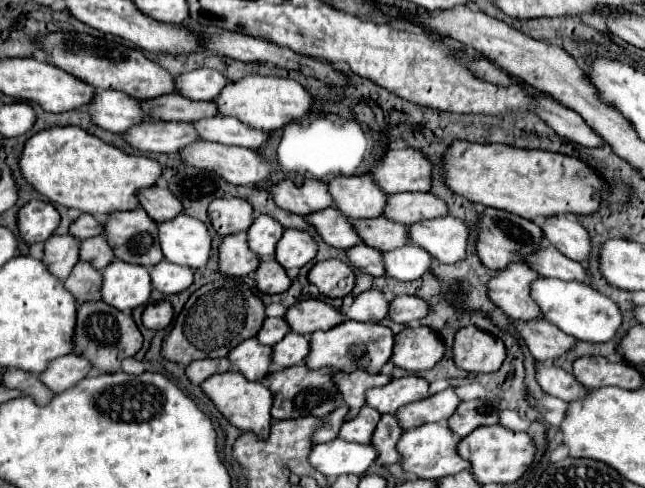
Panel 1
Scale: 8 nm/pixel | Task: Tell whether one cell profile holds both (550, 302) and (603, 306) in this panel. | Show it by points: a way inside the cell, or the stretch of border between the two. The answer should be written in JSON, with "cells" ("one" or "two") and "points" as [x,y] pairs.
{"cells":"one","points":[[572,306]]}

